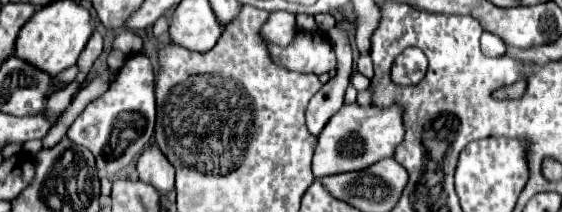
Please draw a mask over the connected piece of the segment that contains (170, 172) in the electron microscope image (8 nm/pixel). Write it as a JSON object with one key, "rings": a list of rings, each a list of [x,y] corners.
{"rings":[[[148,147],[138,157],[138,175],[140,181],[152,185],[160,193],[168,193],[174,189],[174,167],[160,153],[158,147]]]}

